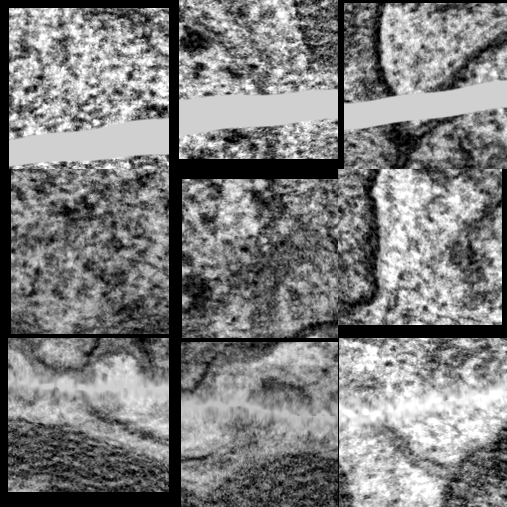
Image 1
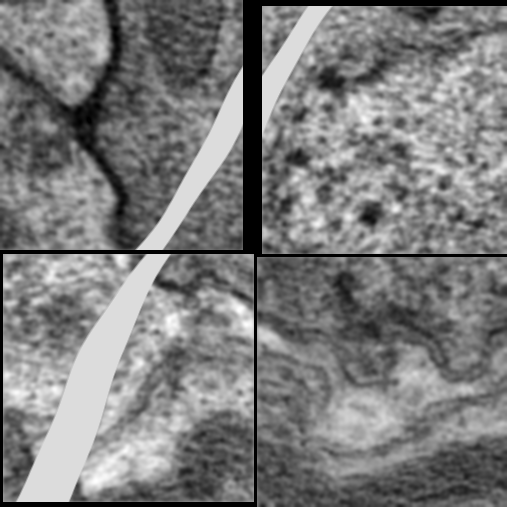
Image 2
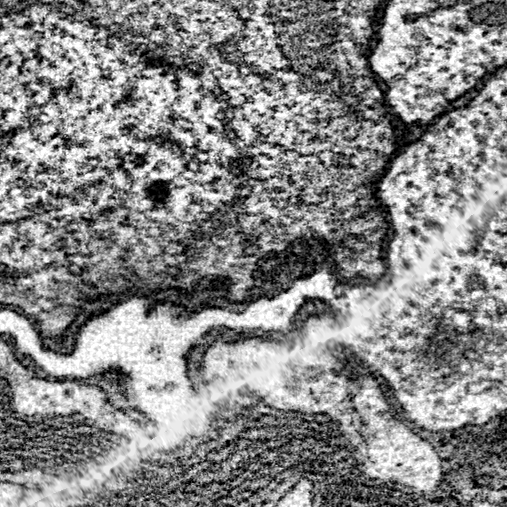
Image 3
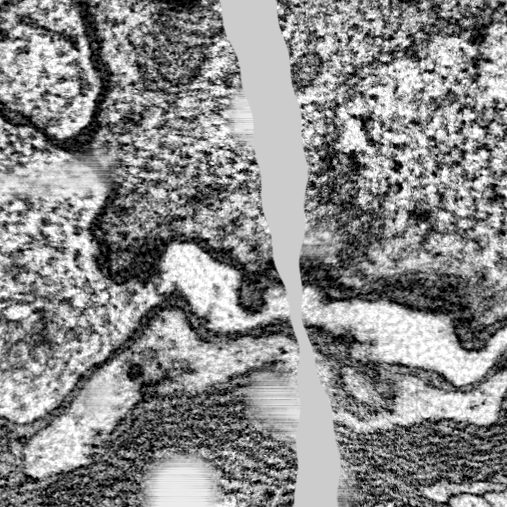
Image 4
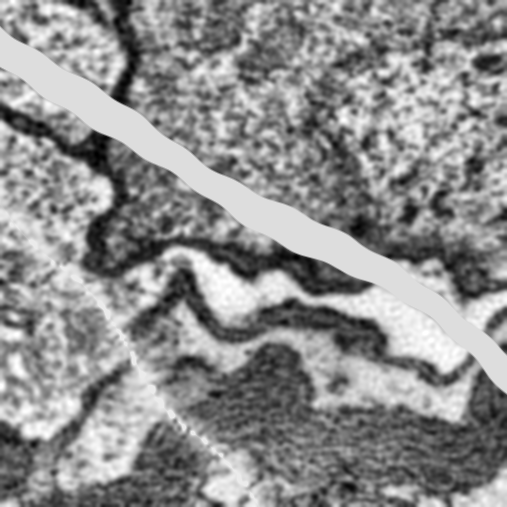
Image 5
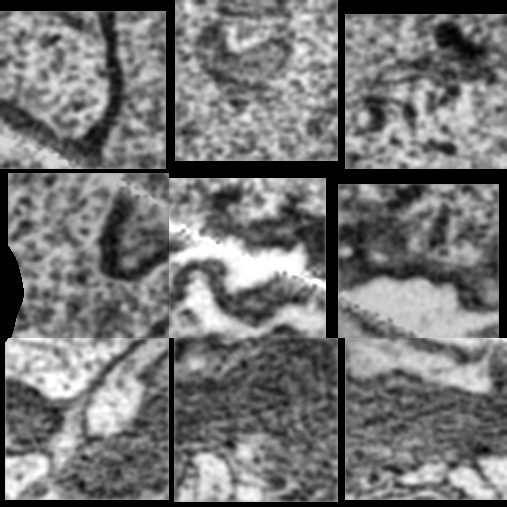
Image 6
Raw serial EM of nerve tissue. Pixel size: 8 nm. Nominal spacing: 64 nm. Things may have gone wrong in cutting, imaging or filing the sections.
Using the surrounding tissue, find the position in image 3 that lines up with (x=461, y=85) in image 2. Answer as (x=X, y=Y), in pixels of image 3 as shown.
(x=73, y=58)

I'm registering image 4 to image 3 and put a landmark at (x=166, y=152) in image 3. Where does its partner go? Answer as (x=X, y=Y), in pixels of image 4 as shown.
(x=374, y=157)

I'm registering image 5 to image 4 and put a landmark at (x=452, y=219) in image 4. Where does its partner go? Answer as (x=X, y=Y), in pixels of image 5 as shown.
(x=431, y=195)

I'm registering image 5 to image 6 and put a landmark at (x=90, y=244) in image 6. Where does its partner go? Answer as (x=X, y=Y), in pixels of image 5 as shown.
(x=67, y=241)

